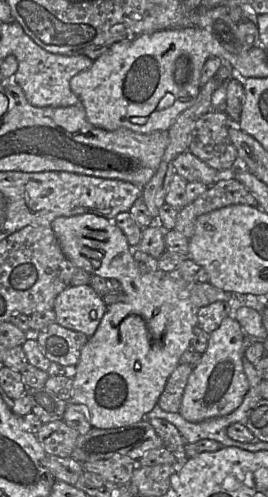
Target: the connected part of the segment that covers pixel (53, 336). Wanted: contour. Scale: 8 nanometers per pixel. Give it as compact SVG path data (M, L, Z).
M54 322L44 330L33 333L44 355L63 366L75 367L82 348L89 337L79 331L65 328Z

